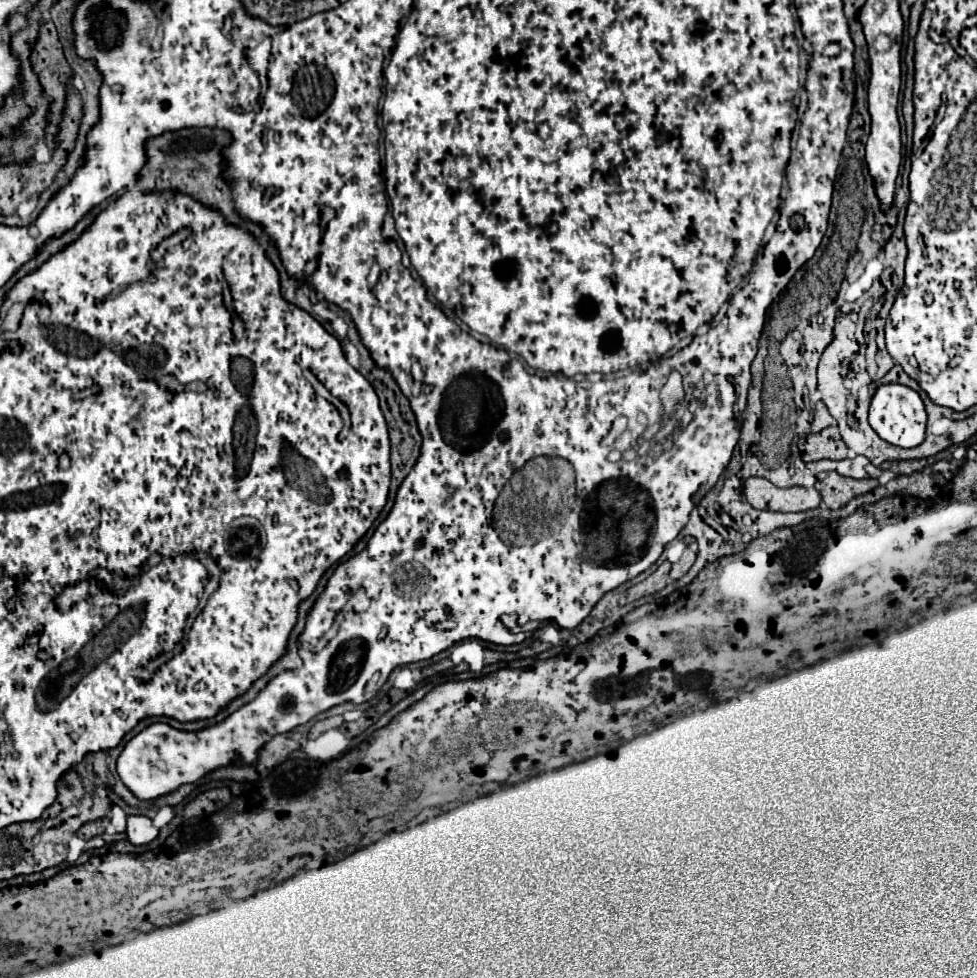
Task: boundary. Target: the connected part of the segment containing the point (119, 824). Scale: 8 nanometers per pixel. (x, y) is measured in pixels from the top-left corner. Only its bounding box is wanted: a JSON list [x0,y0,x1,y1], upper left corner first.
[109,806,127,832]

